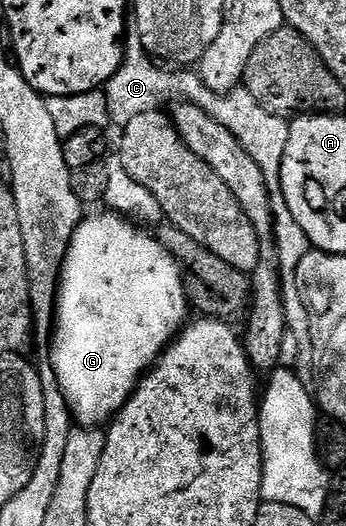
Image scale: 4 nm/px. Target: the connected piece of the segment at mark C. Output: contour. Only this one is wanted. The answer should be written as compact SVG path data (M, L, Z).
M130 34L125 37L124 51L122 53L122 65L120 70L112 76L109 83L104 86L106 101L108 102L108 114L110 124L117 129L126 128L141 114L157 112L167 104L187 103L200 106L220 126L226 126L248 150L252 162L260 166L267 184L277 185L280 178L280 166L284 162L284 150L288 146L288 134L290 133L290 120L285 116L268 114L256 98L245 90L235 90L233 92L221 93L208 90L208 86L202 83L201 75L194 70L174 70L174 73L165 72L142 47L142 39L137 34Z

